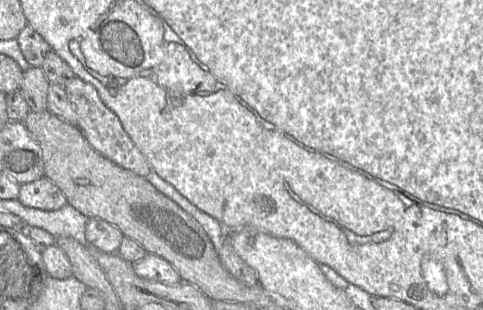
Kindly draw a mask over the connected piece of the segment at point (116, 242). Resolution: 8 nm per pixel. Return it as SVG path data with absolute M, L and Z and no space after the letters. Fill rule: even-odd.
M97 217L88 219L85 236L89 246L105 253L117 253L124 237L116 226Z

